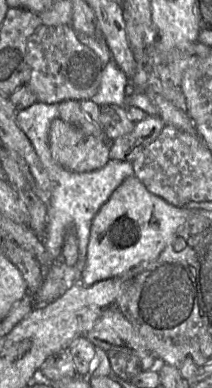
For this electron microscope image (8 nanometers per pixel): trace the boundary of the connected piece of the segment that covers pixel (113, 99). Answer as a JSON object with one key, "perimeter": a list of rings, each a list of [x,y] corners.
{"perimeter":[[[111,59],[102,69],[99,90],[91,100],[99,106],[108,104],[124,106],[127,96],[124,90],[127,83],[127,76]]]}

